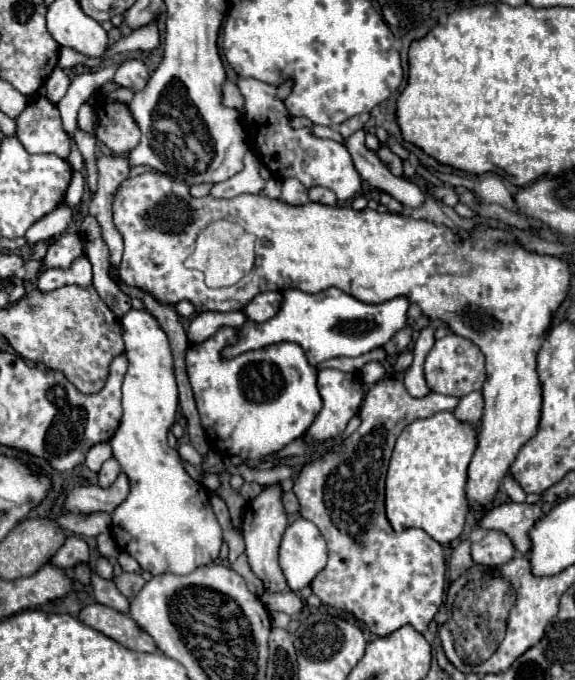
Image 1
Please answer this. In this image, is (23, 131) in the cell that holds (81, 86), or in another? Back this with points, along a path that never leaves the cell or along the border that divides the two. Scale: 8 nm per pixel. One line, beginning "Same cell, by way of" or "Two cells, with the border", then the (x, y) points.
Two cells, with the border (57, 104), (58, 109), (61, 113), (62, 125), (64, 126), (66, 133), (69, 133), (69, 136), (72, 139)

